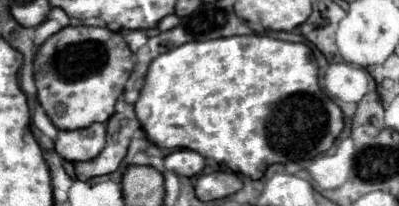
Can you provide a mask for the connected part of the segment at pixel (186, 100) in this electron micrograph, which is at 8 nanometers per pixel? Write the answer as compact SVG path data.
M266 35L220 37L194 41L158 55L134 105L148 139L166 149L192 149L224 163L238 175L260 179L268 165L314 159L328 151L344 129L340 107L320 89L318 65L306 43L280 41Z

